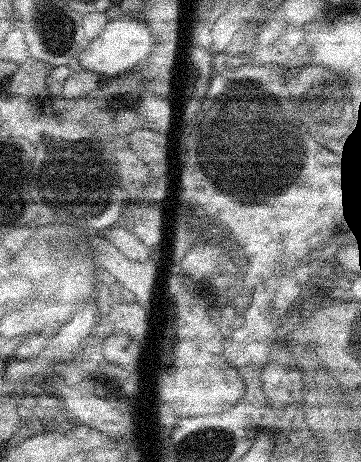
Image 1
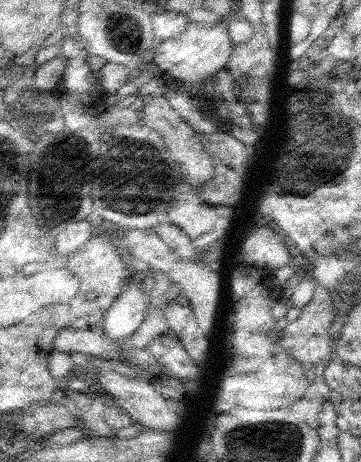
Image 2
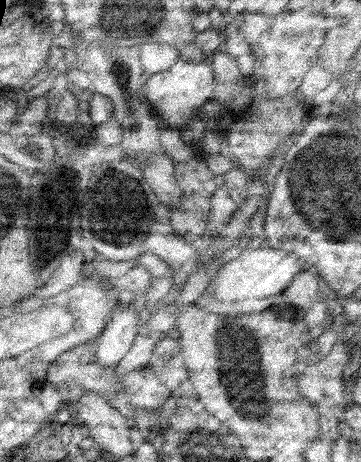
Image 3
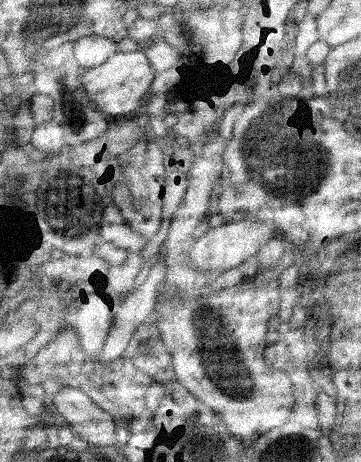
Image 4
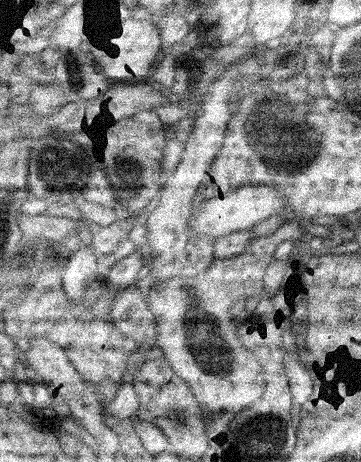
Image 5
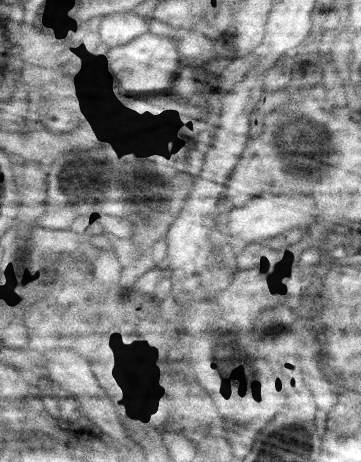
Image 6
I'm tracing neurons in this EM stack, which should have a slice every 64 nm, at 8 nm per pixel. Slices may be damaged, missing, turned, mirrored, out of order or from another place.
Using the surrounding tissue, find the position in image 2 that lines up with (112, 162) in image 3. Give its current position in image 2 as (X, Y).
(123, 130)

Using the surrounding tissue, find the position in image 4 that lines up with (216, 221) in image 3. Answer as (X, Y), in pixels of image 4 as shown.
(172, 204)

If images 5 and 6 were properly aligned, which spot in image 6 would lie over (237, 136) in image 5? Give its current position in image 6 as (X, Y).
(256, 146)

